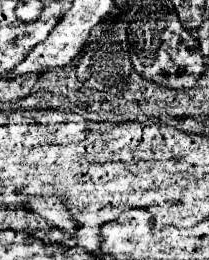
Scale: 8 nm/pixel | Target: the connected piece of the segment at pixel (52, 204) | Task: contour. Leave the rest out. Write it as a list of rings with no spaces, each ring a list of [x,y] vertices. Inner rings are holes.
[[[53,196],[53,198],[33,198],[31,200],[31,210],[43,218],[47,218],[53,226],[61,228],[63,232],[71,234],[77,230],[77,226],[73,224],[73,218],[69,216],[67,208],[63,206],[63,202]]]

